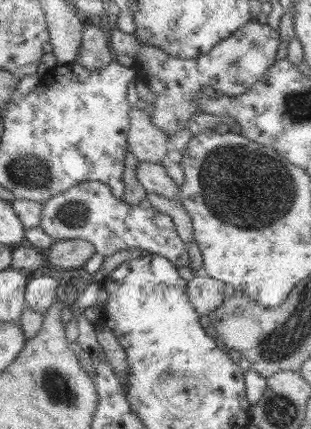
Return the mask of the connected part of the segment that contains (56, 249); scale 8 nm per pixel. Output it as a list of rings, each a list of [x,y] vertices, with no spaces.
[[[64,239],[55,241],[46,253],[48,254],[45,260],[46,265],[56,270],[76,273],[95,253],[95,248],[86,240]]]

